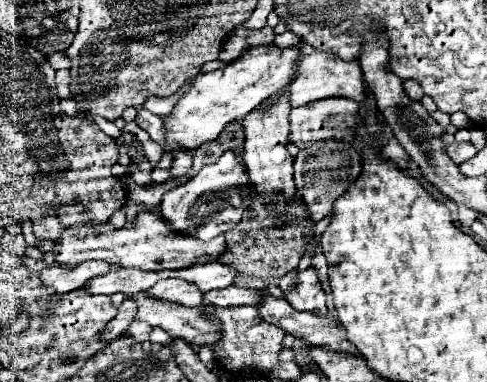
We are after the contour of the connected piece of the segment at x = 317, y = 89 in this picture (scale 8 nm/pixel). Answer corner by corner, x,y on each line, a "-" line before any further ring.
307,49
299,61
297,77
291,83
291,105
293,108
301,107
305,103
317,101
317,99
327,99
327,97
349,97
363,101
365,99
365,79
363,71
357,61
345,63
343,59
337,59
335,55
329,55
329,51
317,51
317,49

